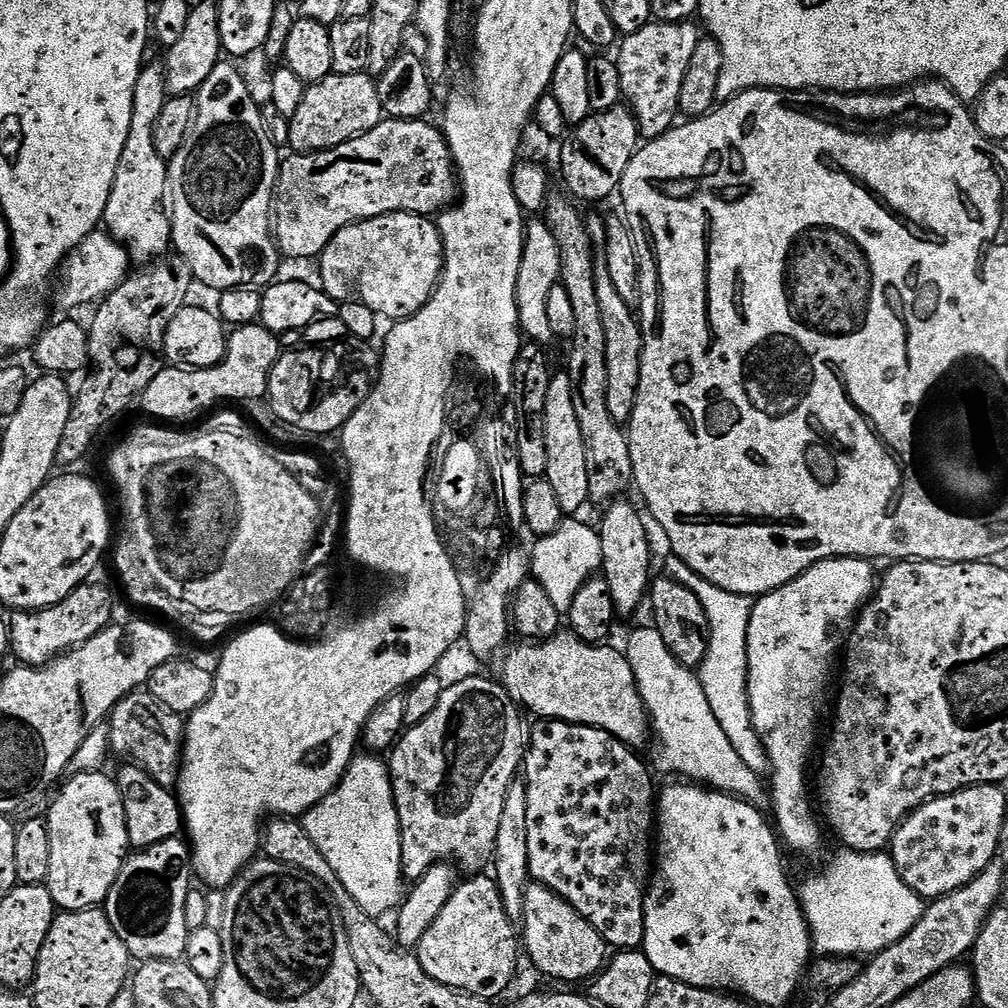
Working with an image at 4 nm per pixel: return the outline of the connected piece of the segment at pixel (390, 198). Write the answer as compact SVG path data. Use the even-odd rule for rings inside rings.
M385 118L378 126L374 126L361 136L354 137L350 142L346 142L337 148L331 148L325 152L305 152L303 154L292 154L281 163L280 177L276 180L276 195L274 197L274 235L276 243L285 257L293 256L296 260L308 260L319 257L326 245L342 230L351 224L357 224L359 220L369 220L385 216L391 212L412 212L416 216L431 217L441 210L447 209L458 196L458 168L454 163L451 149L448 148L448 141L444 138L444 133L439 127L427 124L427 119L418 120L393 120Z

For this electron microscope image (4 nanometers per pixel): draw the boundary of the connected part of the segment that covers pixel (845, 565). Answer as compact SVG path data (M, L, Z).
M837 556L835 560L819 560L813 568L807 568L805 572L798 578L794 578L786 586L759 597L752 606L750 626L746 634L746 646L748 647L748 705L754 722L754 730L768 755L770 777L772 776L772 784L770 780L770 809L772 808L776 814L776 820L774 816L774 828L778 833L779 839L787 847L789 844L796 852L816 852L820 848L820 843L824 840L823 834L820 833L821 821L819 819L816 821L812 817L812 804L808 801L808 763L811 762L812 751L816 748L816 735L820 732L820 704L824 704L828 700L828 683L832 680L832 667L835 664L837 667L838 657L845 647L846 637L851 633L855 625L856 617L860 615L861 608L872 599L878 587L878 572L875 572L868 564L871 563L867 559L855 556Z

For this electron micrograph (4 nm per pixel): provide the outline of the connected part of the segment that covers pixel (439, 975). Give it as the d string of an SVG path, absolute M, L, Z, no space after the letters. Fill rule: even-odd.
M476 874L459 885L452 893L450 902L442 906L442 914L434 918L434 926L422 934L422 942L418 946L420 965L438 982L456 988L459 992L468 992L471 996L497 998L508 988L512 975L516 972L516 959L522 956L522 944L518 939L518 928L513 917L509 916L495 879L488 874Z

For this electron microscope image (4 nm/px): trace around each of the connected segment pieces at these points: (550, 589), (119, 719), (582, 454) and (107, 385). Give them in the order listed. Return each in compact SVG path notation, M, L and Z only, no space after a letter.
M568 518L560 523L549 536L541 536L535 541L536 545L530 548L530 576L537 580L546 590L550 602L558 606L561 614L570 610L570 602L578 595L578 590L587 580L597 575L602 568L602 542L600 533L595 527L592 528L580 518Z
M137 690L117 704L110 717L110 727L113 753L128 756L124 758L145 768L163 788L172 788L179 781L186 727L181 713L170 710L152 692Z
M567 371L553 375L548 381L546 406L544 407L546 426L546 479L554 488L558 506L564 514L576 514L583 504L589 503L590 477L586 475L586 445L582 443L582 429L578 427L578 413L574 410L574 394L570 390Z
M172 254L165 262L153 263L140 273L129 275L119 287L99 301L95 309L96 317L90 323L91 363L96 369L92 377L84 384L81 392L75 393L70 410L70 422L66 422L66 430L62 434L62 442L58 444L57 465L76 464L96 444L103 428L108 428L132 403L139 401L144 395L146 386L158 378L158 374L166 366L164 355L164 332L174 322L174 314L178 314L188 303L188 295L194 281L192 265L180 254Z

